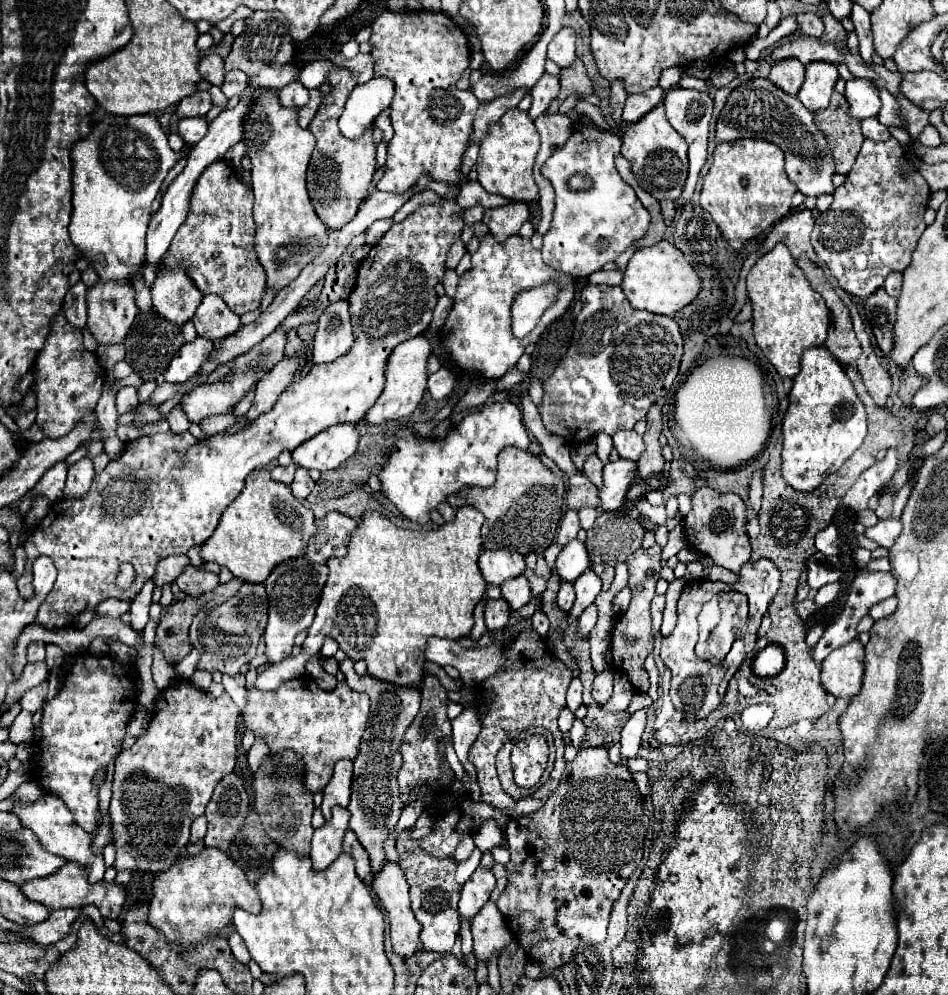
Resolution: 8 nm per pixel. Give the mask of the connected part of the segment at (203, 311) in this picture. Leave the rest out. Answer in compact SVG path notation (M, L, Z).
M206 295L202 299L192 321L194 321L196 333L210 341L224 339L236 333L236 329L240 327L240 317L236 317L236 313L232 313L228 305L224 305L222 297L216 297L216 295Z

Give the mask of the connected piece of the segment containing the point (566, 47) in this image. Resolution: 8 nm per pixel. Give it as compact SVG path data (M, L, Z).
M570 27L560 29L554 39L548 45L548 59L558 63L560 67L568 67L572 65L572 61L576 59L574 55L574 41L576 41L576 33Z

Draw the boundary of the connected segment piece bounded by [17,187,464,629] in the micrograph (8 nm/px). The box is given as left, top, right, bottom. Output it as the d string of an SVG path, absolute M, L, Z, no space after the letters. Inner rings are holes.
M458 187L450 189L446 195L440 197L438 205L420 205L414 213L410 213L404 221L394 223L388 233L382 235L382 239L370 249L368 257L362 261L358 269L358 281L354 291L350 293L350 313L352 317L364 317L364 323L372 323L374 315L374 333L368 337L364 331L356 337L350 353L346 357L340 357L334 363L328 365L314 365L312 371L298 381L290 383L288 389L278 397L274 409L270 413L264 413L256 421L248 423L244 431L238 431L234 435L218 433L208 441L198 441L190 433L184 433L176 437L174 433L156 433L148 437L140 437L126 445L124 453L110 461L106 469L94 477L92 481L92 493L84 497L82 501L58 501L52 505L50 513L42 519L40 527L24 539L26 549L26 569L17 580L19 594L24 599L34 596L32 585L32 566L34 559L40 555L46 555L54 561L58 569L58 579L52 587L52 591L46 595L46 599L40 605L38 611L38 623L46 629L56 627L68 627L76 621L76 617L86 611L94 609L102 601L114 597L114 599L134 599L142 585L156 573L158 561L186 553L192 545L204 543L216 529L222 511L240 495L244 489L244 479L252 469L262 469L268 463L276 461L278 455L288 449L296 449L316 433L340 425L340 423L358 423L368 409L376 403L380 397L384 383L386 383L386 363L390 353L396 345L402 341L420 335L432 321L432 311L436 307L438 295L436 285L444 279L444 261L450 245L460 239L460 233L464 229L462 213L464 209L456 205ZM122 563L132 563L136 569L134 583L128 589L120 589L116 585L116 575L120 571Z

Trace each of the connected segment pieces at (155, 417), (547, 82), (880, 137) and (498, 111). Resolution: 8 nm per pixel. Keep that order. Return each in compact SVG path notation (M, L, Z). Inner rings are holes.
M140 403L140 405L136 407L136 417L134 417L132 425L134 425L134 427L144 427L144 425L148 425L148 423L155 423L166 418L165 415L160 413L158 405Z
M544 73L540 77L540 81L534 85L534 89L530 91L532 95L532 107L528 109L528 115L530 119L536 119L538 115L542 115L548 105L556 99L558 95L558 89L560 89L560 83L558 83L558 77L552 77L548 73Z
M870 117L870 119L862 121L862 133L864 133L866 139L872 139L872 141L886 141L886 139L890 139L888 127L882 125L876 117Z
M516 89L514 93L496 97L494 101L480 105L480 109L476 113L476 119L474 119L474 133L472 133L470 141L482 141L484 133L488 131L488 123L498 121L508 109L516 107L526 93L528 93L528 89Z

